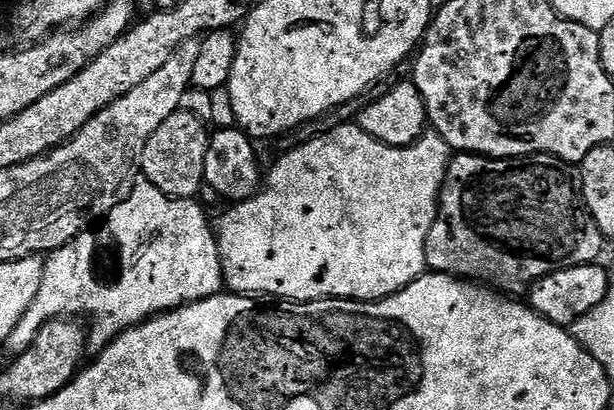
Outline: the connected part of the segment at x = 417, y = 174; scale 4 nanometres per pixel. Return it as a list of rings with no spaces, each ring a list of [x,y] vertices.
[[[347,124],[345,126],[337,126],[332,132],[320,134],[311,142],[306,142],[303,146],[297,146],[295,150],[290,150],[288,153],[281,155],[269,167],[270,175],[265,175],[264,185],[259,189],[258,193],[252,195],[251,198],[246,198],[243,202],[233,203],[229,208],[230,211],[223,216],[219,222],[216,222],[216,237],[218,239],[218,255],[222,261],[222,280],[227,291],[240,294],[243,296],[266,296],[262,294],[271,294],[271,299],[285,300],[288,302],[318,302],[321,298],[352,298],[356,302],[377,302],[379,298],[387,298],[389,294],[399,294],[404,287],[412,284],[427,273],[428,267],[426,264],[426,241],[428,240],[428,232],[434,223],[434,217],[438,214],[438,194],[442,191],[442,180],[446,175],[446,166],[449,164],[452,157],[452,151],[447,146],[446,141],[439,134],[427,132],[413,142],[410,146],[386,146],[382,142],[377,142],[372,136],[368,136],[368,132],[364,132],[357,124]]]

